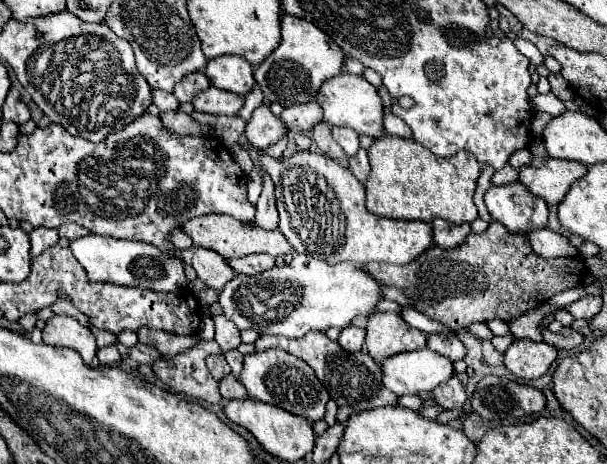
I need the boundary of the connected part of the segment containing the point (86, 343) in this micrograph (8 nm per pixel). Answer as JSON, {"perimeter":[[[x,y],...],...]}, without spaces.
{"perimeter":[[[54,315],[50,321],[46,321],[42,339],[48,345],[68,347],[68,349],[78,351],[86,365],[92,363],[92,359],[98,351],[94,333],[88,327],[80,325],[74,317],[68,317],[68,315]]]}

